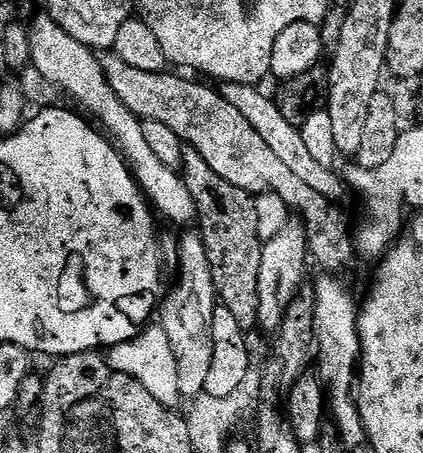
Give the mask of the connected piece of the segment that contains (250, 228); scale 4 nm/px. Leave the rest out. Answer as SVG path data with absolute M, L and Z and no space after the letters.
M184 146L181 168L183 184L193 196L197 212L197 227L203 237L205 253L213 269L213 285L218 302L241 325L244 333L259 322L257 317L257 273L261 273L261 253L264 240L257 233L257 209L255 196L237 185L229 185L225 177L209 169L205 157L197 149Z

